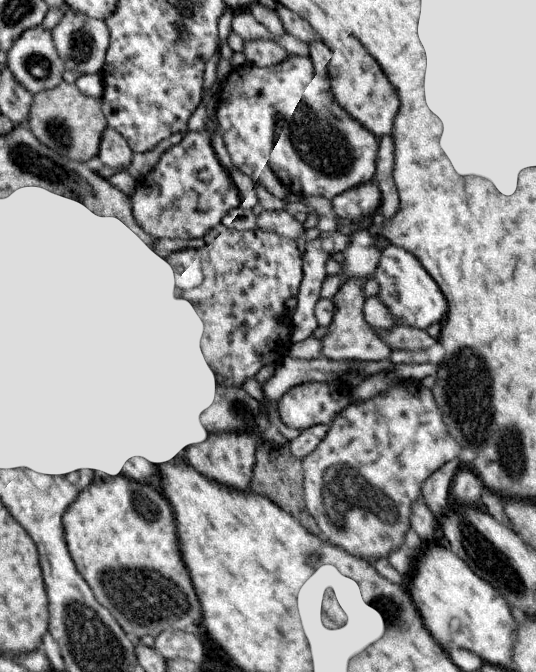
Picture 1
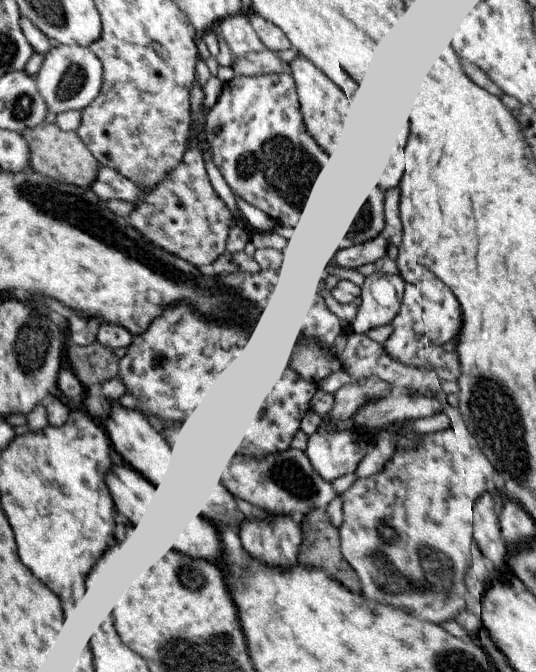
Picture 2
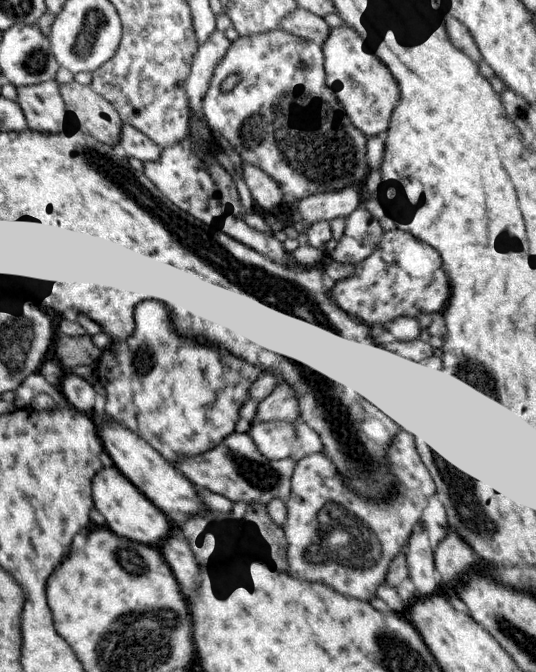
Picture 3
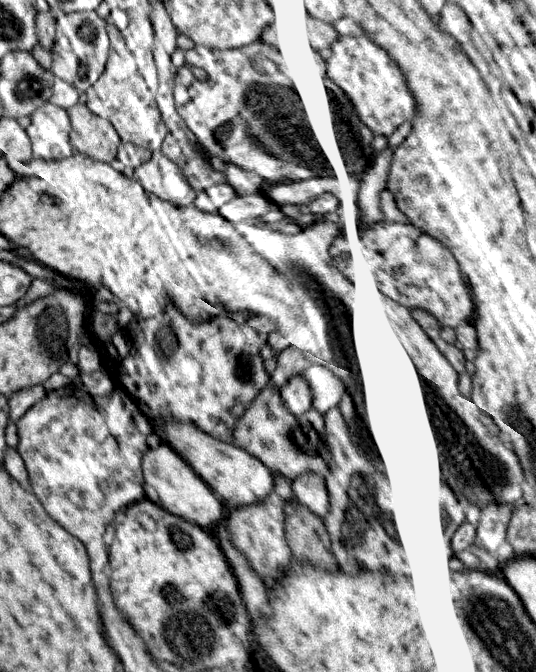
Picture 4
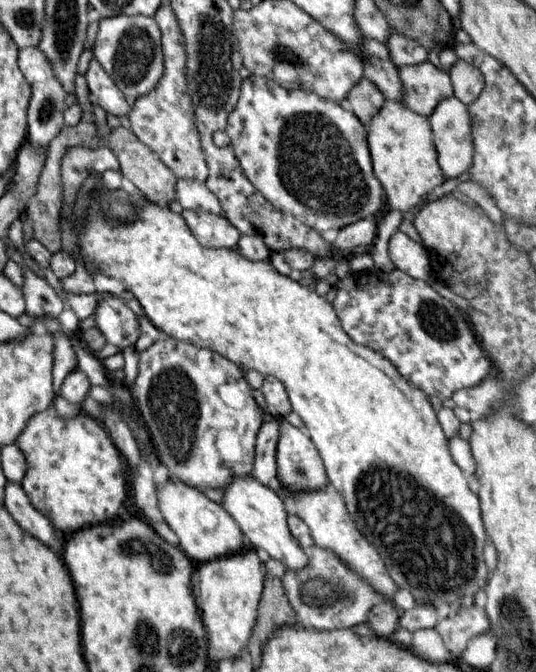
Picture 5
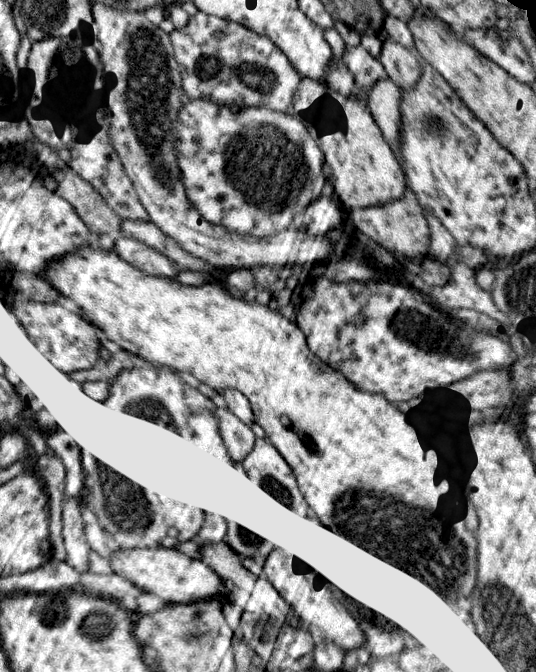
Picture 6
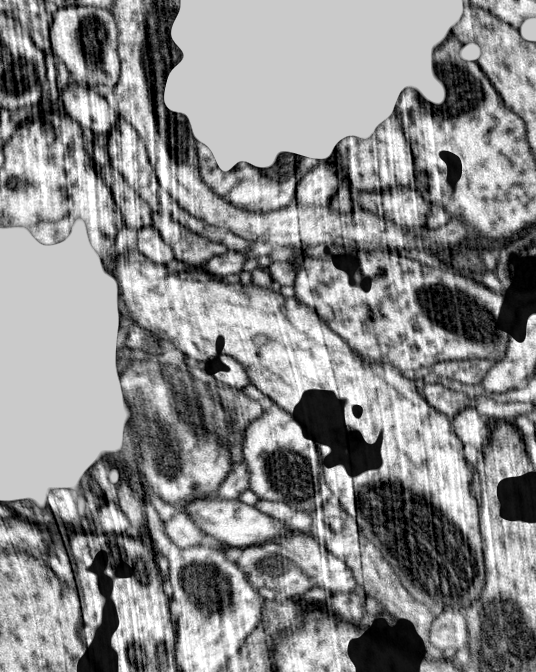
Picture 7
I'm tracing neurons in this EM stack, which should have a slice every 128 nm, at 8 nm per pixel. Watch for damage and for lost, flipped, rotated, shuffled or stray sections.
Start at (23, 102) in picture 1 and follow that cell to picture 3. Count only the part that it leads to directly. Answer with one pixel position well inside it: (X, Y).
(41, 104)

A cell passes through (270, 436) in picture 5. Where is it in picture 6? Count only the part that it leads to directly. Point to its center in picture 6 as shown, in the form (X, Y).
(213, 531)

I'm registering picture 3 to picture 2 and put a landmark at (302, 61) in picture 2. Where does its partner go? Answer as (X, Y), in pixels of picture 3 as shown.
(339, 24)

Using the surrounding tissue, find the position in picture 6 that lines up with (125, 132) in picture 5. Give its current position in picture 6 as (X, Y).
(56, 150)

